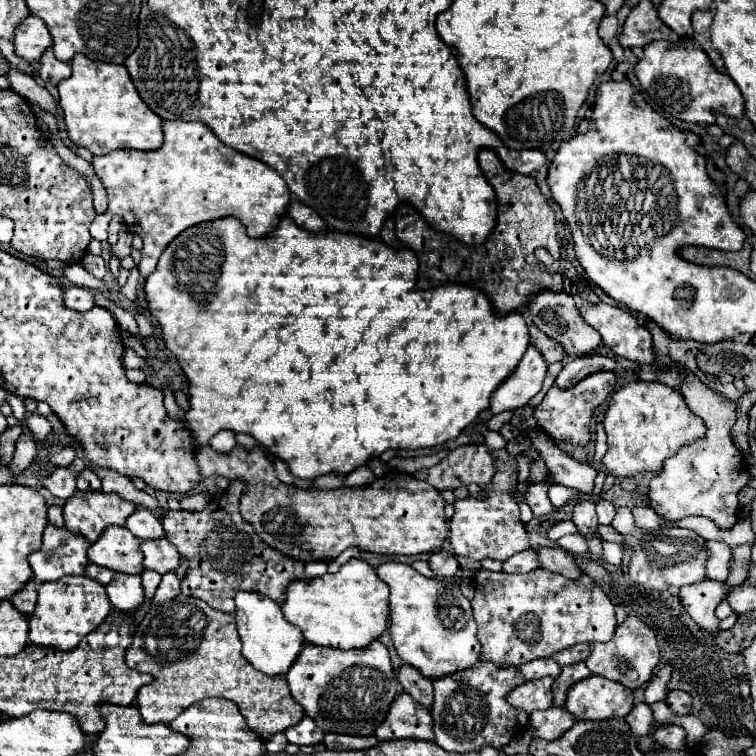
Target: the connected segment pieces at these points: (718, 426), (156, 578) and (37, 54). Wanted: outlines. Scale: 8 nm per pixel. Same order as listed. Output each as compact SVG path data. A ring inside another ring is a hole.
M684 369L684 373L688 379L682 383L680 393L684 395L688 407L704 421L706 435L664 461L662 471L650 481L650 507L668 521L688 515L704 515L710 517L720 529L730 529L736 523L738 491L750 477L742 453L730 439L730 429L736 423L736 403L710 391L702 381L698 381L698 377L690 375L688 369Z
M144 571L142 573L142 581L144 581L144 591L146 591L146 601L152 599L158 583L160 583L160 573L156 571Z
M28 15L14 31L14 51L30 63L42 57L44 49L52 45L50 41L52 37L44 21L40 21L40 17L36 15Z

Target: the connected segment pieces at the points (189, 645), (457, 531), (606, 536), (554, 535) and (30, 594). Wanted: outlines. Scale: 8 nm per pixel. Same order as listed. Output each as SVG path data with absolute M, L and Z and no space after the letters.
M180 593L170 601L152 605L138 623L134 641L126 653L126 665L156 677L156 681L142 687L136 697L146 723L170 723L186 707L206 697L234 701L248 725L262 739L286 731L304 717L304 709L292 699L284 675L268 677L246 661L240 637L234 631L234 615L212 609L196 597Z
M498 449L492 451L494 457L494 477L492 481L482 489L484 497L464 497L454 501L454 517L450 519L450 543L454 549L454 555L468 557L472 561L480 559L508 559L512 553L518 553L520 549L528 549L528 533L520 521L520 509L516 499L512 497L510 489L516 489L518 483L518 463L516 459L506 451Z
M599 525L598 533L602 540L614 543L623 543L623 537L611 525Z
M560 521L548 529L548 537L552 541L556 541L558 537L564 537L564 535L570 535L570 533L578 533L578 527L574 525L574 521Z
M30 579L28 585L24 585L12 599L16 609L20 609L24 615L32 615L34 605L36 605L36 581Z

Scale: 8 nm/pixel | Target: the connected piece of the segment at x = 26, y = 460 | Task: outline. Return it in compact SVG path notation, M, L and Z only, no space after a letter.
M24 427L24 433L20 435L20 439L16 443L14 459L10 463L12 473L22 473L26 467L30 467L32 461L36 459L36 455L38 455L38 445L36 445L34 437L30 435L30 431Z

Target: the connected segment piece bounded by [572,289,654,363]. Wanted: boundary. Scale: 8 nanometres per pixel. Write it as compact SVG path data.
M576 289L572 291L572 297L576 301L576 307L580 309L582 317L586 319L586 323L590 323L602 337L602 343L612 349L616 355L626 357L630 361L638 361L638 363L652 363L654 361L654 353L652 353L652 335L648 333L646 327L638 325L636 317L632 313L628 313L622 307L616 305L608 305L608 303L588 303L582 297L576 295Z

